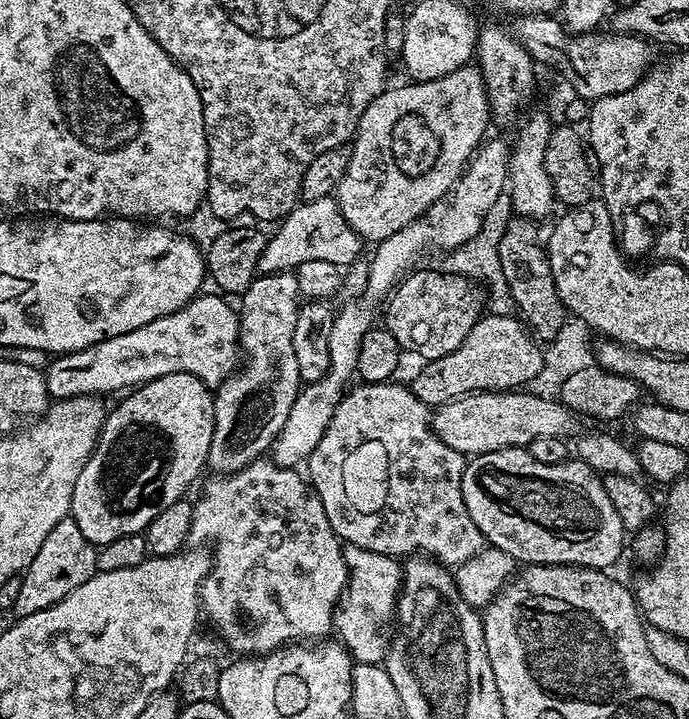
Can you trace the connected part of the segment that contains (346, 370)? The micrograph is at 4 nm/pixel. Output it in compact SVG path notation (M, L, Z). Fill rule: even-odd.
M360 296L357 300L350 301L341 312L337 311L333 315L330 330L330 366L326 374L318 378L318 382L304 384L298 398L294 398L294 406L290 406L290 414L286 414L286 422L271 446L272 463L281 464L284 468L296 468L303 465L314 446L322 442L322 434L326 434L344 396L346 385L349 383L347 380L357 375L356 367L363 336L374 327L377 320L376 300L372 296Z

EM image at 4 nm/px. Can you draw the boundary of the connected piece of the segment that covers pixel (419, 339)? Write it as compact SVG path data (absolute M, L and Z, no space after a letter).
M413 271L387 297L388 313L382 320L405 353L421 356L421 361L437 360L462 346L466 334L474 330L486 312L486 292L475 280L451 276L449 272Z

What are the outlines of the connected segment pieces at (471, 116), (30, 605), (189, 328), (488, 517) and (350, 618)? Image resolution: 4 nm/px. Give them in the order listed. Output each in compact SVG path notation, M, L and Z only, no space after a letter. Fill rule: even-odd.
M465 66L454 70L450 74L446 74L442 78L407 83L402 85L401 88L385 87L384 93L378 98L374 98L374 102L370 102L370 106L366 106L366 110L360 119L360 125L356 127L356 134L352 140L350 165L348 165L346 174L343 175L342 182L339 183L336 191L336 201L339 208L343 211L343 217L346 218L346 222L349 222L351 228L359 234L363 241L368 242L370 240L372 244L380 243L390 237L390 235L397 233L398 230L404 229L410 222L423 216L430 205L434 205L437 201L443 199L455 187L455 183L467 167L468 161L485 139L484 131L488 128L488 120L490 121L488 92L484 88L484 79L479 67Z
M66 519L58 522L50 534L46 534L46 542L38 549L38 554L30 562L28 569L19 577L18 594L10 606L11 611L16 611L17 617L29 616L38 610L46 610L51 604L62 602L82 582L86 582L96 575L96 554L98 548L93 541L78 530L78 522Z
M201 294L174 314L154 318L154 322L146 322L146 326L138 326L138 330L130 330L130 334L118 334L114 338L84 348L81 352L66 352L49 359L52 361L49 362L48 368L43 369L49 397L53 401L58 401L75 396L105 394L104 392L121 391L120 393L123 393L125 390L135 390L141 384L149 384L150 381L162 378L166 374L179 372L194 374L194 378L201 380L207 388L213 390L219 388L220 383L236 371L242 353L240 351L240 317L237 309L232 309L224 301L227 299L223 295L215 295Z
M524 448L494 450L490 454L471 457L462 474L462 498L474 526L484 535L491 547L510 554L521 565L569 564L575 568L611 569L611 564L626 548L626 533L610 494L606 494L603 479L590 465L572 458L558 466L534 462Z
M344 544L344 561L348 567L348 584L340 595L340 602L332 613L332 627L339 643L348 649L356 664L383 665L390 641L384 637L388 623L396 615L396 597L400 595L402 564L397 557L374 554L353 544Z

